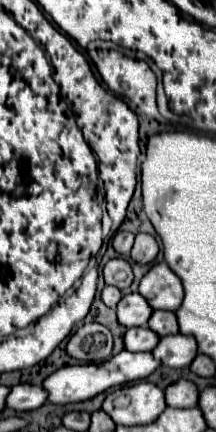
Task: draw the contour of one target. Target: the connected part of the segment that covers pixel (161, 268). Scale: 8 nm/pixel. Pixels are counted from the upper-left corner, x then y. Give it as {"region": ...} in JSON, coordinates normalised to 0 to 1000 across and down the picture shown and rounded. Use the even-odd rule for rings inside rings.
{"region":[[[769,606],[704,616],[648,648],[639,676],[694,699],[704,718],[787,718],[833,713],[852,690],[852,667],[833,644],[778,620]]]}

